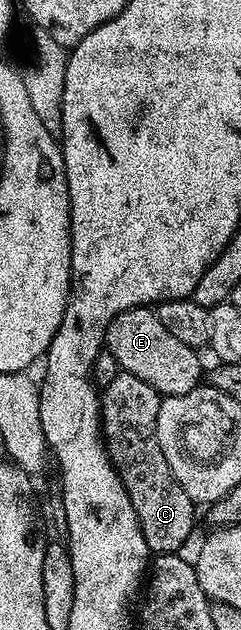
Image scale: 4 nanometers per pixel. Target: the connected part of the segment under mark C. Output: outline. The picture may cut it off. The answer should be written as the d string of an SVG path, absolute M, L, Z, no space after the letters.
M122 372L116 373L116 378L108 384L107 387L102 387L101 390L101 413L103 416L103 441L107 443L107 455L111 457L111 463L115 465L116 472L121 476L121 480L125 484L125 488L129 492L129 500L133 504L133 508L137 512L137 520L141 524L141 532L145 536L145 544L148 551L152 555L157 554L174 554L182 551L183 545L187 542L187 537L191 534L191 529L195 526L195 510L197 510L196 503L192 502L190 496L185 492L185 488L181 488L181 484L173 476L173 472L169 468L169 460L165 460L165 452L161 452L161 444L157 440L157 412L159 411L159 404L161 395L155 391L149 384L145 384L145 380L137 380L137 376L132 374L124 374Z

